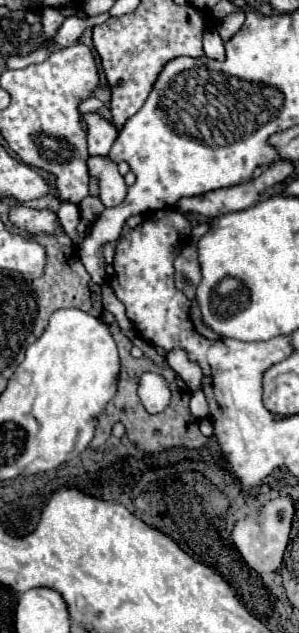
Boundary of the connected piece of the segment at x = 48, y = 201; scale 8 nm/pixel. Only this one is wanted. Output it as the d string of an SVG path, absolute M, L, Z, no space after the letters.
M45 195L45 197L39 197L39 199L27 202L26 205L29 205L29 207L51 207L53 211L57 211L59 203L61 201L55 195Z

